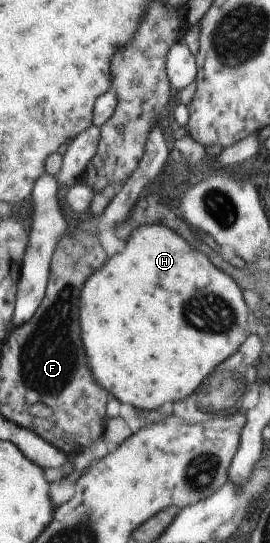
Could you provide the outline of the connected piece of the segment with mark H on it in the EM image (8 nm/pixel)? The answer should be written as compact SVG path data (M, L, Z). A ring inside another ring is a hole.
M142 225L134 230L125 243L124 250L108 259L108 264L92 274L81 289L80 340L88 359L89 369L95 381L113 396L123 409L132 406L142 411L154 411L164 402L181 401L208 376L216 365L237 351L242 341L249 335L246 319L246 303L239 286L226 274L216 270L202 252L196 252L179 234L166 225Z

